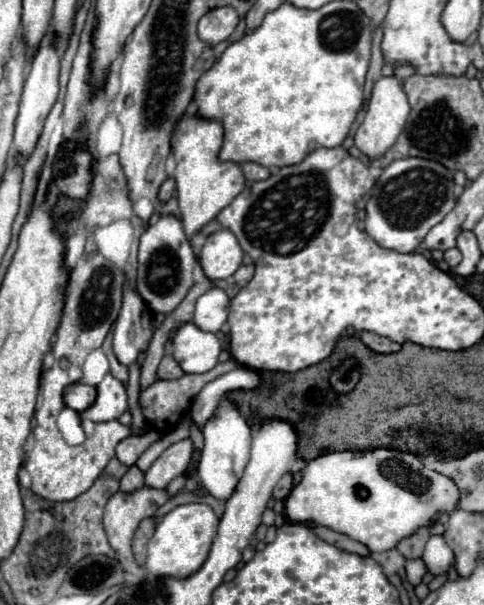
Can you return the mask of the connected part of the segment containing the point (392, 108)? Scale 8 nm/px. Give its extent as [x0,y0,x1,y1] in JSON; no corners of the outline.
[353,76,409,158]

